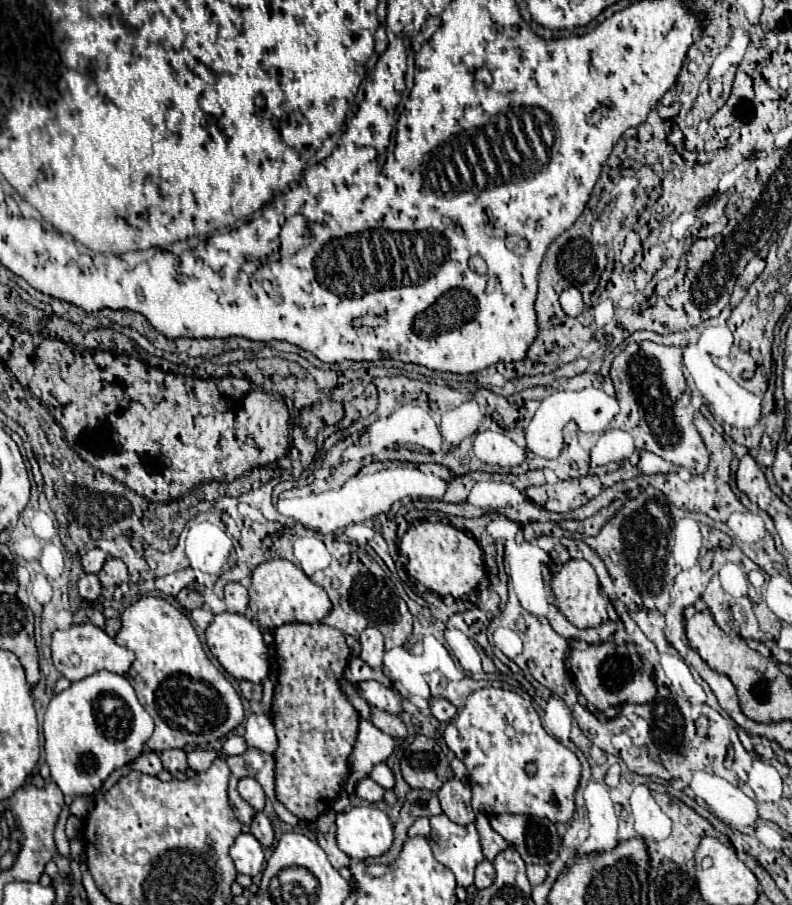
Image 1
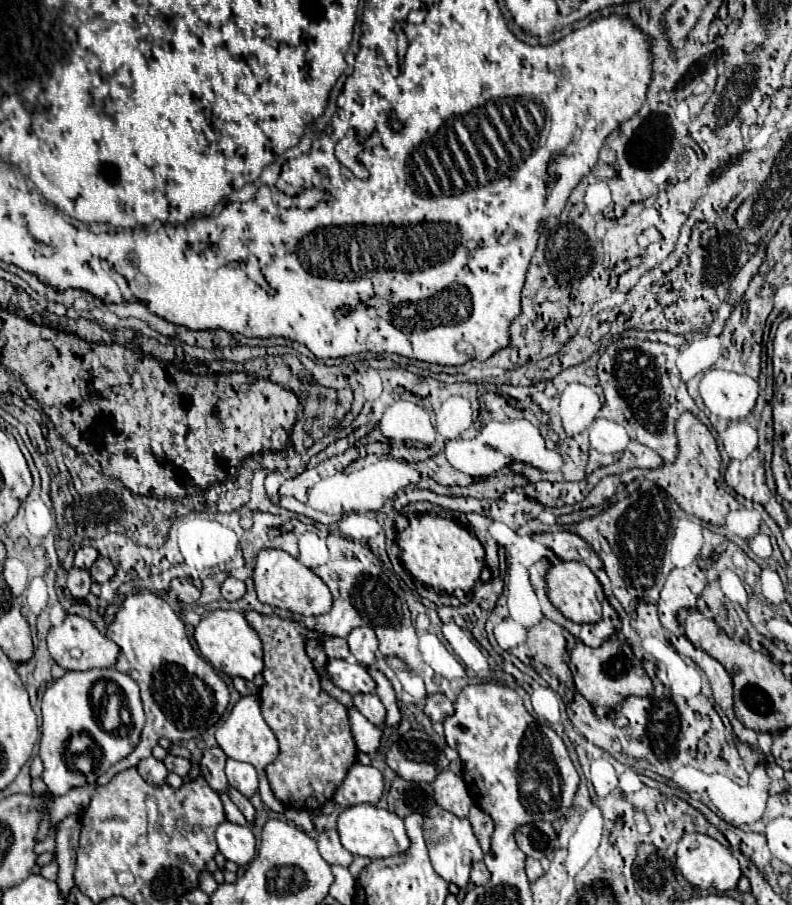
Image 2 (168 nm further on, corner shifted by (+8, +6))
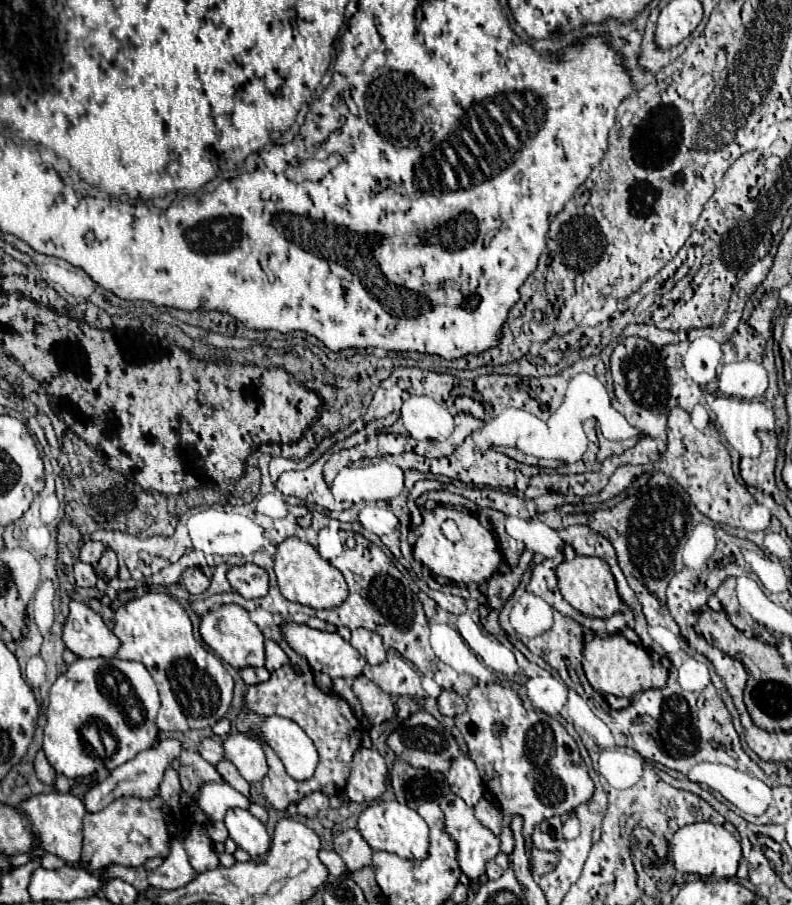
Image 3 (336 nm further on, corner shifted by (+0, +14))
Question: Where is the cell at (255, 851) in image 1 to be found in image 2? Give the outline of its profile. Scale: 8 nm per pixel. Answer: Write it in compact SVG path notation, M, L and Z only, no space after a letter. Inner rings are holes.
M223 822L217 828L219 852L235 862L237 866L247 866L255 858L255 836L249 826L239 826L233 822Z

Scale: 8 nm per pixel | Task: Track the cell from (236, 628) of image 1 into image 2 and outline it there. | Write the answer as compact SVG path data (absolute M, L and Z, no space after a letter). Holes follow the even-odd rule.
M235 610L209 612L195 628L195 642L203 658L209 664L213 664L213 668L217 668L219 672L225 672L229 676L241 676L245 680L253 680L255 674L263 670L261 640L259 636L255 636L255 630L249 626L243 612L235 612Z

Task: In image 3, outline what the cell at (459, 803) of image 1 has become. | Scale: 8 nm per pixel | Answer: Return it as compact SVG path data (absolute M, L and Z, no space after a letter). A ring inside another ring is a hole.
M467 756L453 760L451 770L447 772L447 782L451 786L451 792L461 796L467 806L475 806L483 796L483 780L475 768L475 762Z

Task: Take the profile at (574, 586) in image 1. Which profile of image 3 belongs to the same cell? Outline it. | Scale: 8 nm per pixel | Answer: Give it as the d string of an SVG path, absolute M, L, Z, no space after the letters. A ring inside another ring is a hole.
M575 556L573 560L567 560L557 568L557 580L559 580L559 590L561 590L563 598L585 616L609 618L621 606L621 598L617 594L615 578L613 578L613 574L609 570L609 564L605 560L601 560L601 558Z

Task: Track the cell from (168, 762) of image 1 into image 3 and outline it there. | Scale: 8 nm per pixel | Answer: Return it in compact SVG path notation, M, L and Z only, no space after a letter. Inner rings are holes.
M183 750L179 760L181 760L179 778L181 778L183 792L187 796L191 796L193 800L197 800L199 788L203 784L207 784L207 782L223 782L223 776L219 776L219 772L215 770L215 766L209 764L209 762L205 762L199 752Z

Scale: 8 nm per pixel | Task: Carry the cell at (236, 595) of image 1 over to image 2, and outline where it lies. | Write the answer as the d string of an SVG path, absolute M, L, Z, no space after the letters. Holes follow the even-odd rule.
M227 576L225 582L221 584L221 594L223 594L223 598L227 602L235 602L235 600L239 600L245 594L245 584L235 580L233 576Z

